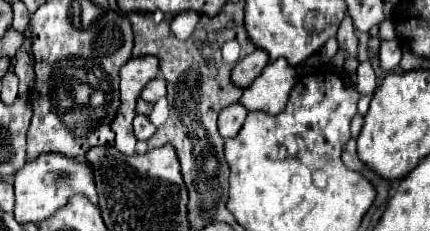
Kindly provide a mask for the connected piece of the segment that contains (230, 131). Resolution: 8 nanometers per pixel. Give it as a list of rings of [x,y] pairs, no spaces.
[[[233,102],[227,108],[223,108],[221,114],[219,114],[219,134],[223,138],[237,136],[237,132],[241,130],[247,114],[249,114],[249,110],[239,102]]]

